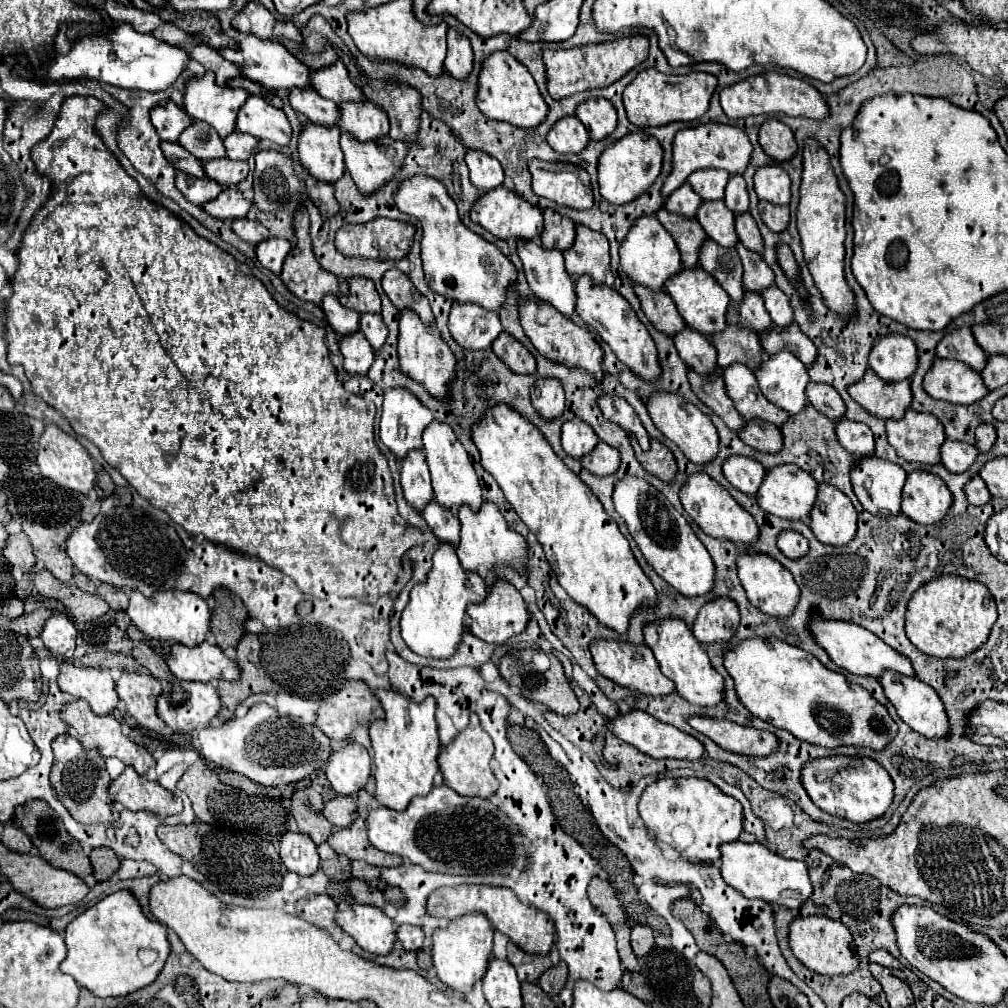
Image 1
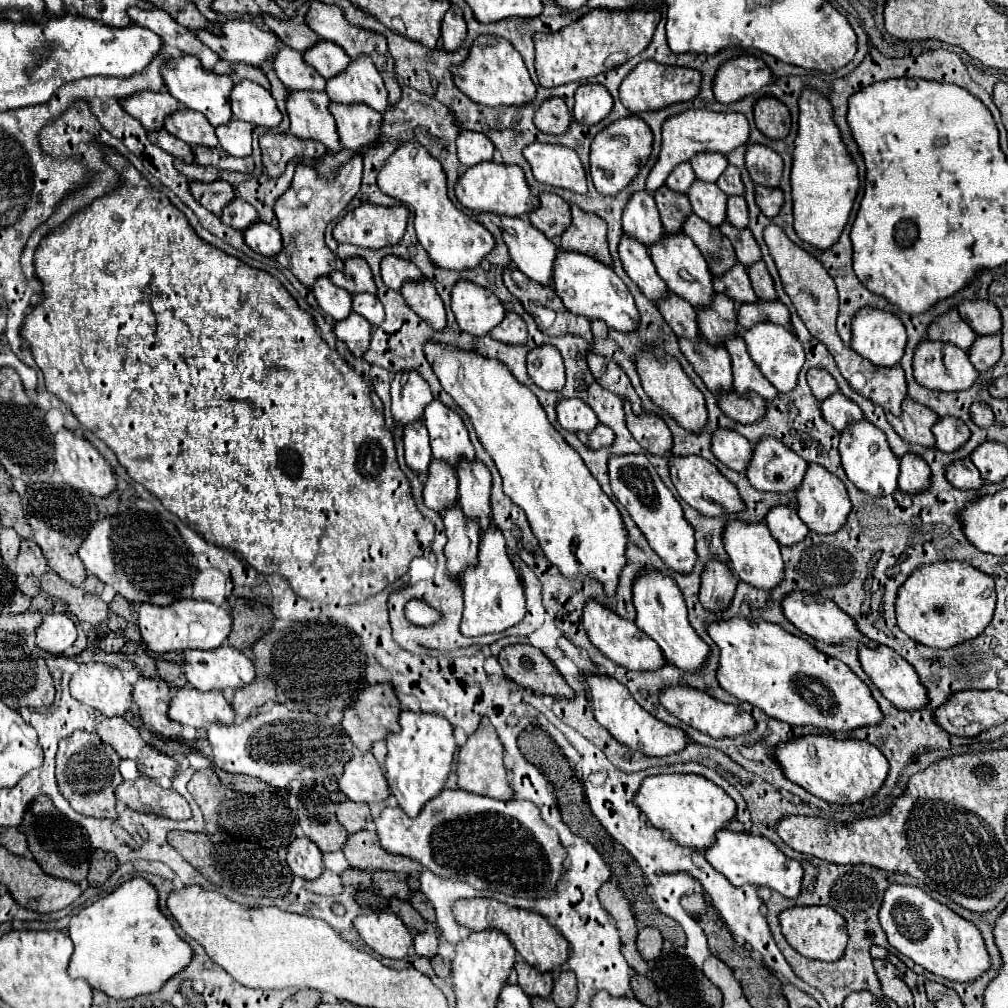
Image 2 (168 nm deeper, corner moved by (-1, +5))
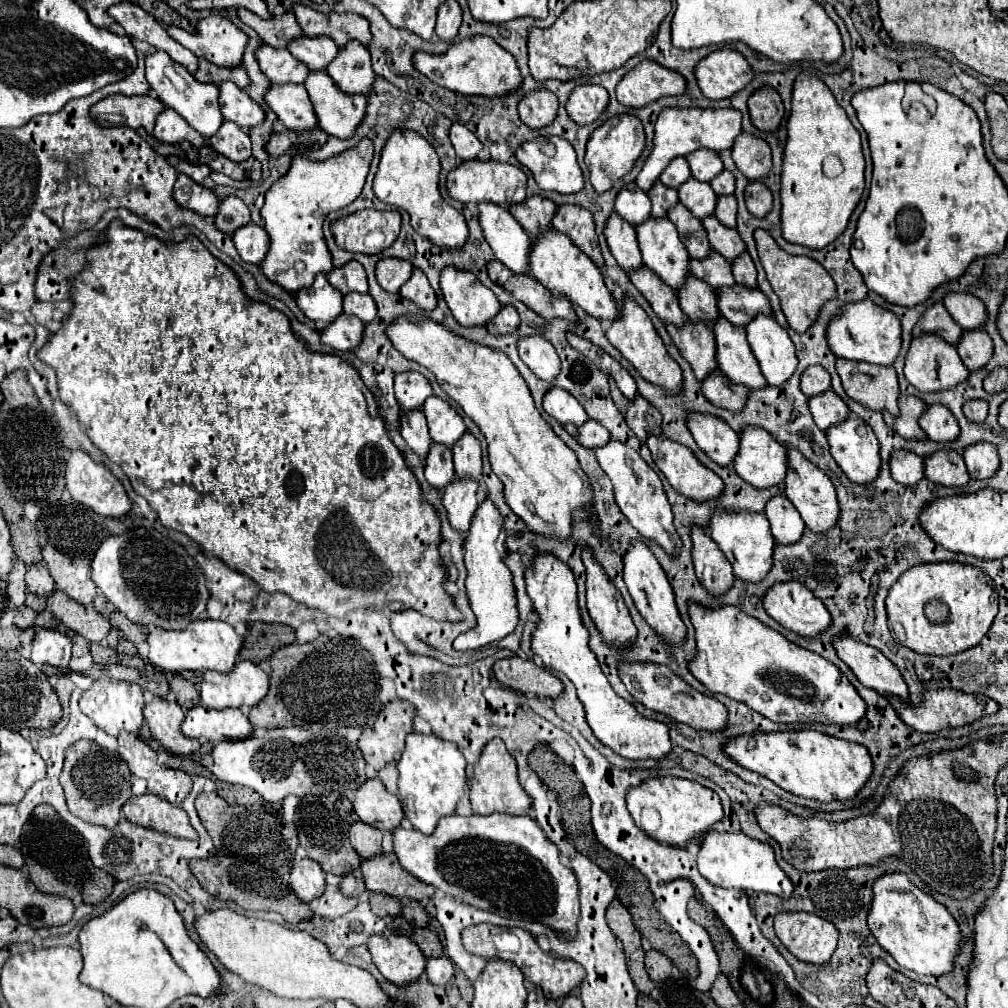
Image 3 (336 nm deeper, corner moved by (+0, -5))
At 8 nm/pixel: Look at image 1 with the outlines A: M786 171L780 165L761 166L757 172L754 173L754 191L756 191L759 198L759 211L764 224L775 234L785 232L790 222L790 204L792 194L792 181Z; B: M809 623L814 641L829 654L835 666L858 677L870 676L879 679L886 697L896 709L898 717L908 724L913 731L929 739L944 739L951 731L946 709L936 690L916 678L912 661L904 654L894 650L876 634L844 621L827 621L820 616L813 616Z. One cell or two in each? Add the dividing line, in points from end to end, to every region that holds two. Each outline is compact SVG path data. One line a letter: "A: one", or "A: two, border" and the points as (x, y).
A: two, border (759, 201), (766, 200), (775, 205), (785, 205), (787, 207)
B: two, border (915, 677), (901, 676), (896, 672), (887, 671), (879, 679)

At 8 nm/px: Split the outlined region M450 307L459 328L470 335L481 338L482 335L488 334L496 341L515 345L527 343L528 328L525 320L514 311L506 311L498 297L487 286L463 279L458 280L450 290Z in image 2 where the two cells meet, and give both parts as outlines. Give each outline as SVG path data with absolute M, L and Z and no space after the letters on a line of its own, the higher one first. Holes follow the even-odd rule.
M463 279L452 285L450 307L459 328L480 338L499 325L507 312L491 289Z
M507 311L503 316L503 321L491 329L488 335L502 343L524 344L527 343L528 328L520 314Z

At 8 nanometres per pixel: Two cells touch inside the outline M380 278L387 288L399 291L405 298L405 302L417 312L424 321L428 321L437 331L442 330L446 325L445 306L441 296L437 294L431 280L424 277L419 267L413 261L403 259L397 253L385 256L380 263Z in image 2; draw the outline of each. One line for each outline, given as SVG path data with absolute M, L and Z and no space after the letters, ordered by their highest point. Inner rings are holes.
M397 253L385 256L380 263L380 278L387 288L394 291L401 290L404 281L419 280L423 273L413 261L403 259Z
M423 277L419 280L404 281L399 292L405 298L405 302L424 321L428 321L437 331L444 328L446 325L445 306L430 279Z

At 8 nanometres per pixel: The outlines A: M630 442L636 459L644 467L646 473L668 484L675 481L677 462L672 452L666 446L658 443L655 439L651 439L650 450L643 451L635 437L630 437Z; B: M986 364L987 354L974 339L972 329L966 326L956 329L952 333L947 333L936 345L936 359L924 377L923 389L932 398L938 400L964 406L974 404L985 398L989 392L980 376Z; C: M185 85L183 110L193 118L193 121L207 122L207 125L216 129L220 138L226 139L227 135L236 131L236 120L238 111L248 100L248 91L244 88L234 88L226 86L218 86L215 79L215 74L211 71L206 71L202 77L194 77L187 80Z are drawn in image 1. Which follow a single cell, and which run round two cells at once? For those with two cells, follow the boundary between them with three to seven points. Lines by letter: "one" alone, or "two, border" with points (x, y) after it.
A: one
B: two, border (936, 357), (953, 358), (963, 361), (979, 373)
C: one

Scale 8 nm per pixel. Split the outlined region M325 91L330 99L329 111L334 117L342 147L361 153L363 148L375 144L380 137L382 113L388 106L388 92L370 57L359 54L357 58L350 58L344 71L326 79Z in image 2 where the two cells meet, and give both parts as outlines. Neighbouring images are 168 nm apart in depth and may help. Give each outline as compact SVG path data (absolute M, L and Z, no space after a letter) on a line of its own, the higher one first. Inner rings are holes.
M366 54L350 58L344 71L326 79L325 91L330 101L345 105L362 103L381 114L388 106L388 92L383 78Z
M330 101L329 111L334 117L342 147L361 153L363 148L375 144L379 139L382 114L369 105L362 103L345 105Z

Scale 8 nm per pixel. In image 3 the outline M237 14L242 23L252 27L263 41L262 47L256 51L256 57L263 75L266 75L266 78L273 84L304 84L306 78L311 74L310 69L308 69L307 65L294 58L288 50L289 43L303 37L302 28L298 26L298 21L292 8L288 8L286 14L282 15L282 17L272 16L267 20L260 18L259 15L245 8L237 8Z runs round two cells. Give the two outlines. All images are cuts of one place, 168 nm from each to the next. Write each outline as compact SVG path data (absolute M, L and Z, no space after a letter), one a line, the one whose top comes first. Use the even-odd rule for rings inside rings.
M237 8L237 14L242 23L258 33L263 44L270 45L274 49L286 49L289 43L303 37L302 28L298 26L292 8L288 8L282 17L272 16L267 20L245 8Z
M263 44L257 49L256 57L263 75L273 84L304 84L311 74L308 66L294 58L288 48L274 49Z

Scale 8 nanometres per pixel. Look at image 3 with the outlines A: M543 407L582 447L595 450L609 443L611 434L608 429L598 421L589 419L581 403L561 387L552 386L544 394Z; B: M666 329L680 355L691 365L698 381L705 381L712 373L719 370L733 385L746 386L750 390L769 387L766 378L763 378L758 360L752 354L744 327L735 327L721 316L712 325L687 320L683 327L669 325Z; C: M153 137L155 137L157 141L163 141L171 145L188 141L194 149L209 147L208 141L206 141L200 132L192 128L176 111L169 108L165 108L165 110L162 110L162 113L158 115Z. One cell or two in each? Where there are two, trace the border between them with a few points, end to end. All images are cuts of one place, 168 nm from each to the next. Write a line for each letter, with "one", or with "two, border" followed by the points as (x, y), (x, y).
A: two, border (589, 420), (580, 426), (575, 426), (571, 423), (567, 423), (564, 426)
B: two, border (711, 325), (715, 343), (715, 358), (719, 369)
C: one

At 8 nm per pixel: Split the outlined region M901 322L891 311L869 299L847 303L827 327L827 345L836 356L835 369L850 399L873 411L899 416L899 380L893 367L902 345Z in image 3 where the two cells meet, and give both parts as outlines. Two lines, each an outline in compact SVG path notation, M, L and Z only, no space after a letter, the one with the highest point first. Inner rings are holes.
M869 299L847 303L838 310L830 326L827 327L827 345L836 358L893 366L902 345L901 322L891 311L875 305Z
M836 358L835 369L850 399L873 411L899 416L899 380L893 366Z

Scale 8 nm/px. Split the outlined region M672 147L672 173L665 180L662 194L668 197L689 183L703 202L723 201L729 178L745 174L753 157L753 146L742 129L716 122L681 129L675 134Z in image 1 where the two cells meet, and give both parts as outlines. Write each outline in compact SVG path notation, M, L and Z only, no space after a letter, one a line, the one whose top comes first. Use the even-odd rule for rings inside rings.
M701 123L681 129L675 134L673 147L672 173L665 180L662 194L665 197L673 194L674 190L681 189L692 173L704 169L719 169L731 176L743 175L747 171L750 159L753 157L753 146L747 134L738 127L724 123Z
M704 169L692 173L687 183L693 187L694 192L703 202L723 201L729 178L731 174L723 170Z

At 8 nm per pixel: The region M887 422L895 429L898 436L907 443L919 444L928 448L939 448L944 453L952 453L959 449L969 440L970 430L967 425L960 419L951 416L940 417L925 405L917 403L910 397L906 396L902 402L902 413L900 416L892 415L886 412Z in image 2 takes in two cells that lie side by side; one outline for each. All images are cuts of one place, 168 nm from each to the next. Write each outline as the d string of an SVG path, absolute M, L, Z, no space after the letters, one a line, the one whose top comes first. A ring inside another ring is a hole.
M906 396L903 398L900 416L886 412L886 418L903 441L911 444L918 443L928 448L936 448L932 428L933 424L939 419L939 415L933 409Z
M939 416L933 424L932 432L936 440L936 448L944 453L952 453L959 449L970 436L967 425L960 418L951 416Z

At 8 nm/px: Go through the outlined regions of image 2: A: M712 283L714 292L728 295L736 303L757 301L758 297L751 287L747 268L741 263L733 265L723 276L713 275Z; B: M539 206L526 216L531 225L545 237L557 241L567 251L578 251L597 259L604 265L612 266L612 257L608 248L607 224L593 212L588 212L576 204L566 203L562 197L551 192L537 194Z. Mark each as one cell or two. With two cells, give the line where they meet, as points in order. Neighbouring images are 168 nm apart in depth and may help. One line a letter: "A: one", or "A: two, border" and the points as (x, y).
A: one
B: two, border (570, 204), (570, 220), (559, 235), (558, 240)

